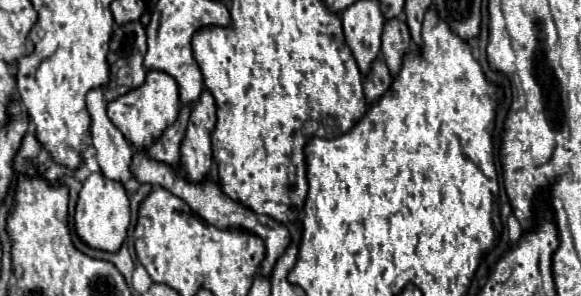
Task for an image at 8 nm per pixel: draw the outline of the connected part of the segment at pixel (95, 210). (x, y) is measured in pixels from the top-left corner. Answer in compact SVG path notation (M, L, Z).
M90 174L80 190L74 214L74 228L78 238L94 250L116 254L126 240L128 226L130 226L130 202L124 186L120 182L104 178L102 174Z

